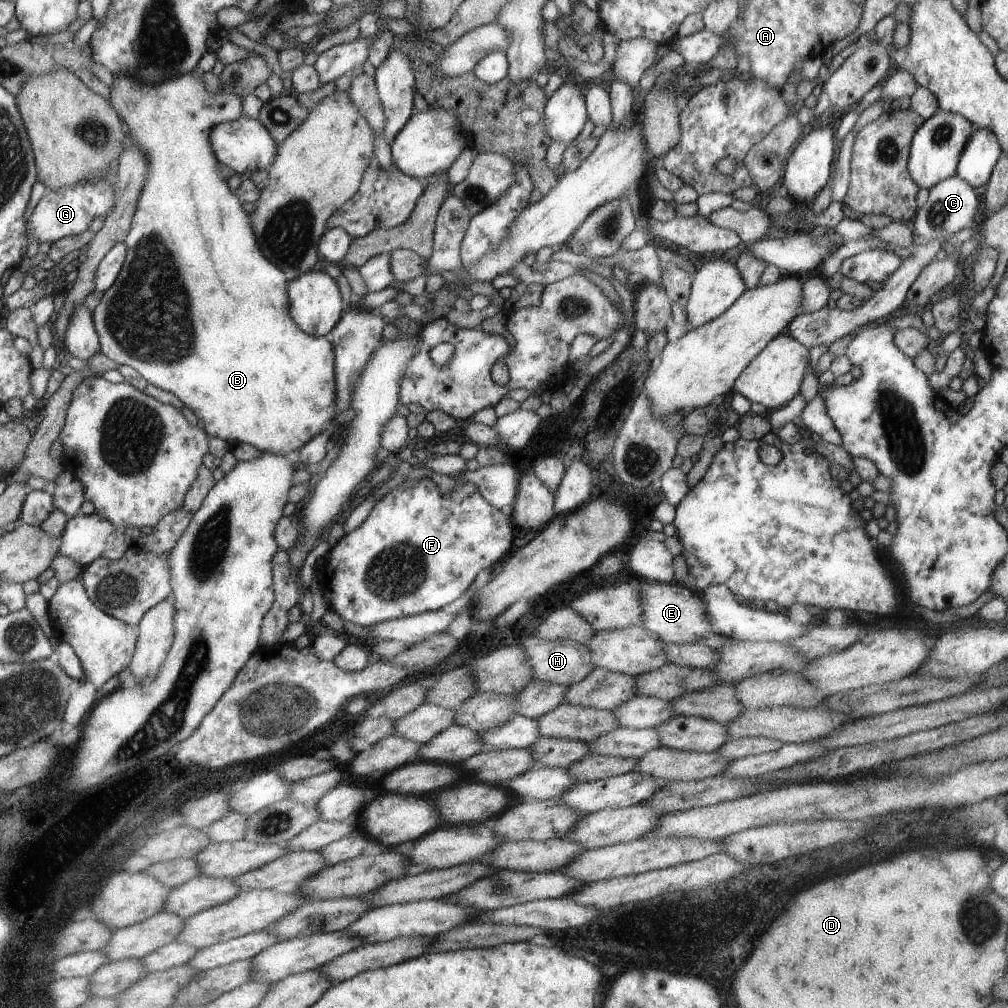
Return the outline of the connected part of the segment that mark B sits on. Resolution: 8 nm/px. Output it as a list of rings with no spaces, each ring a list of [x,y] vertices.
[[[196,69],[184,76],[176,76],[174,80],[164,80],[156,86],[142,84],[126,74],[116,74],[114,84],[110,88],[110,100],[112,100],[112,108],[116,108],[116,113],[122,118],[123,125],[128,130],[132,146],[140,148],[146,154],[148,176],[136,204],[130,232],[124,240],[126,259],[123,268],[114,285],[104,292],[102,301],[92,312],[101,344],[101,353],[120,365],[130,365],[150,384],[179,397],[184,405],[192,408],[198,419],[204,420],[208,436],[218,436],[226,440],[230,446],[242,442],[242,444],[252,444],[258,448],[258,451],[296,455],[307,442],[323,432],[336,415],[335,398],[338,397],[338,392],[335,390],[335,347],[324,335],[310,336],[300,329],[299,325],[292,322],[293,317],[286,296],[286,286],[288,286],[286,273],[263,255],[255,232],[252,230],[251,218],[248,218],[248,214],[242,210],[239,196],[230,190],[226,176],[220,172],[220,162],[216,160],[208,134],[216,124],[230,123],[240,118],[243,97],[236,94],[208,92],[200,72]]]

